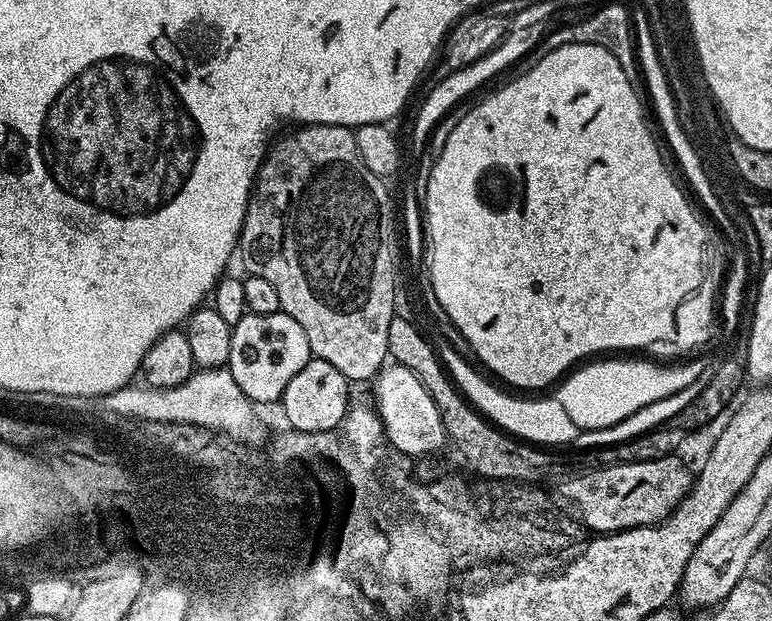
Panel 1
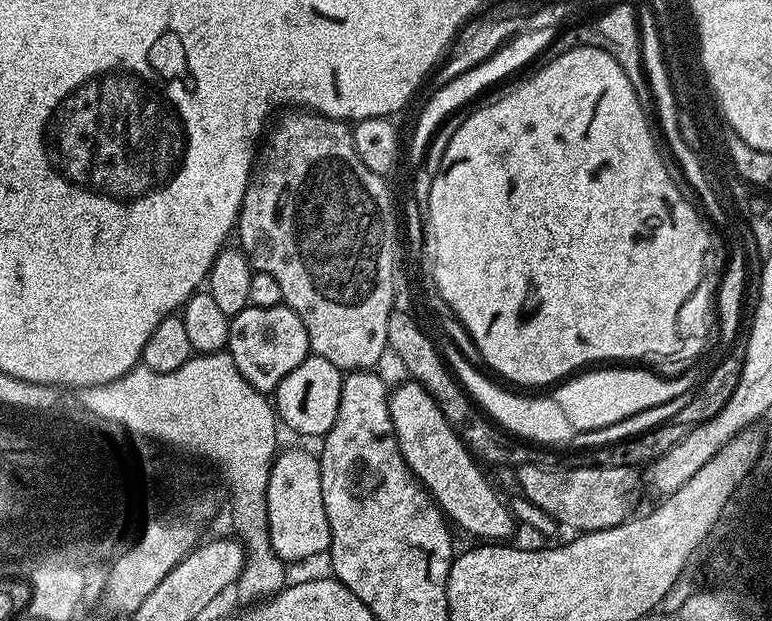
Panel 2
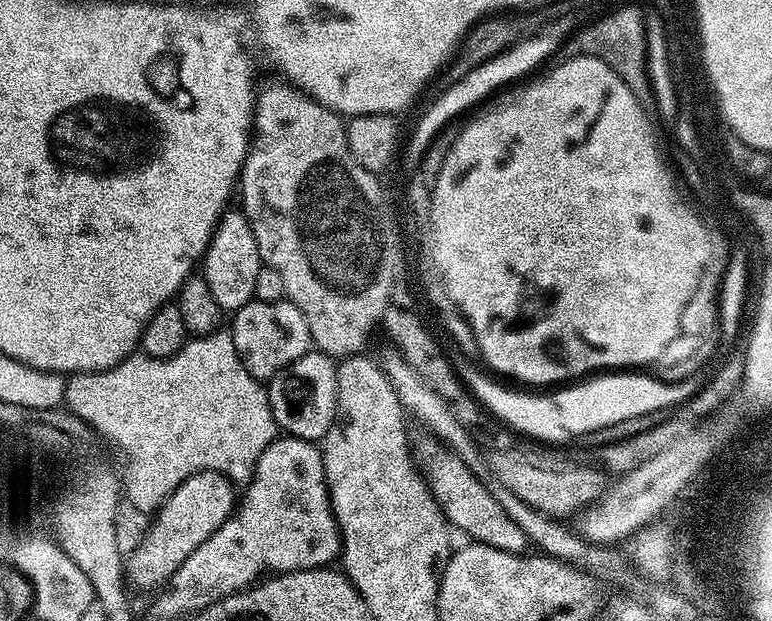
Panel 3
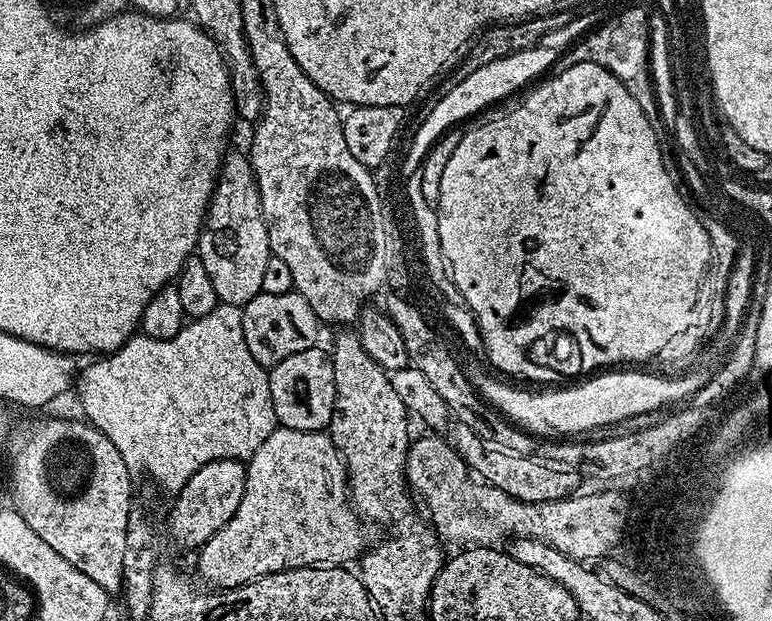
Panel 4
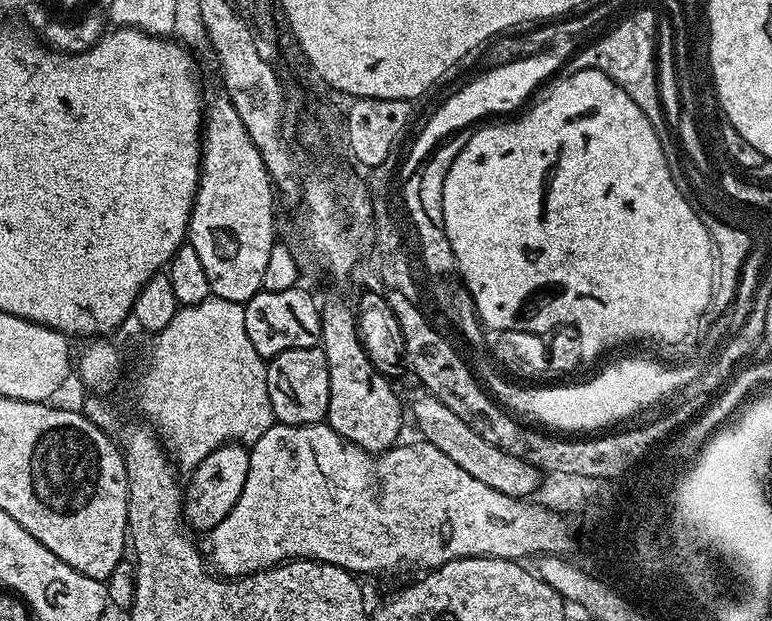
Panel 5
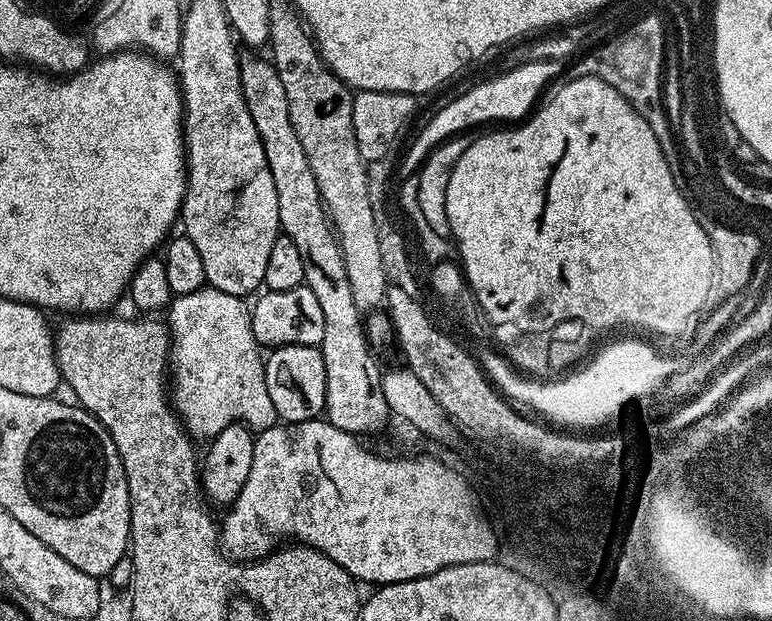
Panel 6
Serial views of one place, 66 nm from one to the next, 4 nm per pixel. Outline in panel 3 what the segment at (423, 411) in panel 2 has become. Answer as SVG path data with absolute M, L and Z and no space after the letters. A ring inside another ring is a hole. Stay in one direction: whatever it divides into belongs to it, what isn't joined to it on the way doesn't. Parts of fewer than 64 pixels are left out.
M452 451L444 452L444 464L432 464L426 471L426 479L432 495L440 501L444 519L453 529L461 528L469 541L494 546L498 550L524 554L529 551L529 540L521 527L506 516L498 502L488 493L487 486L473 474Z

